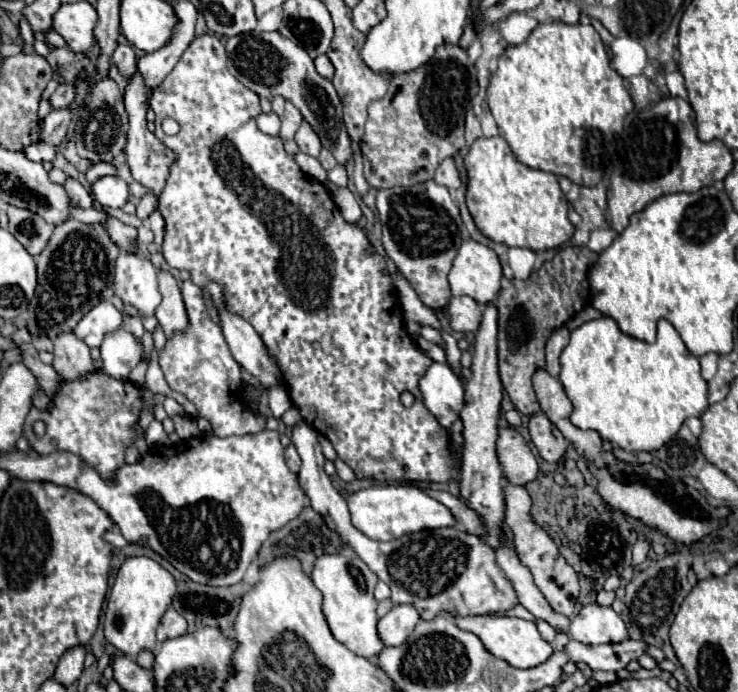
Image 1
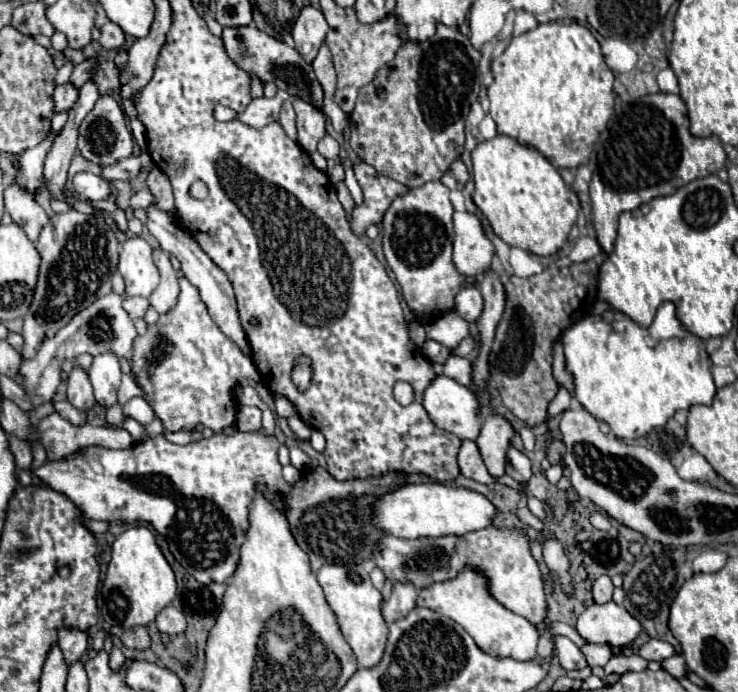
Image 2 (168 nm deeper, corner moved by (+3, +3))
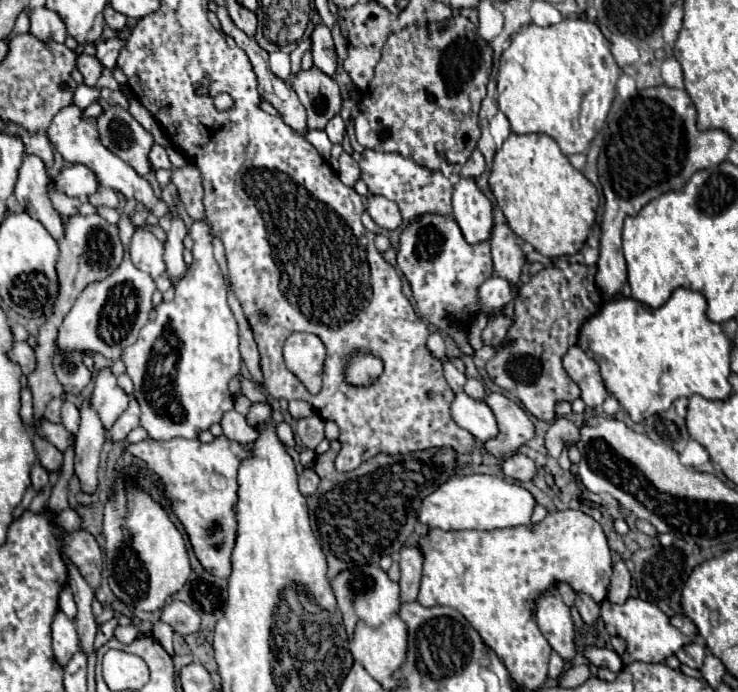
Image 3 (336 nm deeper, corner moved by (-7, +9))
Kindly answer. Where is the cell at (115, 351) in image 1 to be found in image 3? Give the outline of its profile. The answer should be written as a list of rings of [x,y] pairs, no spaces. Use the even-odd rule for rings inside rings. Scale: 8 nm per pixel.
[[[102,367],[96,377],[96,387],[92,393],[92,405],[98,411],[104,427],[112,427],[112,423],[126,411],[130,403],[130,395],[118,387],[118,377],[114,375],[112,367]]]

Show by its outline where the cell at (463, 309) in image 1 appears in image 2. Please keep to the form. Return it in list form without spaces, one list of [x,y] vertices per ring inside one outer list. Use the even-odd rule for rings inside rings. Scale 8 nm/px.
[[[464,287],[458,295],[456,295],[456,305],[454,305],[456,313],[466,319],[468,323],[476,321],[482,311],[484,311],[484,299],[482,293],[476,287]]]

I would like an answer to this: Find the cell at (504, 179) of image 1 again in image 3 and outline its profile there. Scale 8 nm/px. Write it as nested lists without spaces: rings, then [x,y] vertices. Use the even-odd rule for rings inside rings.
[[[510,133],[492,159],[488,185],[510,229],[538,253],[560,257],[574,255],[582,249],[596,217],[598,193],[596,187],[570,165],[552,137],[542,133]]]

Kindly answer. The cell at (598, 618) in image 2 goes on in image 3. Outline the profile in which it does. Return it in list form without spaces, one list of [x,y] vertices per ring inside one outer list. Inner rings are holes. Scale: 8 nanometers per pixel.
[[[628,597],[626,603],[616,605],[610,601],[602,601],[600,603],[600,617],[604,621],[604,627],[610,635],[618,635],[626,641],[626,653],[622,657],[624,665],[630,665],[634,661],[644,661],[644,663],[662,663],[668,655],[674,655],[674,651],[678,651],[682,645],[690,643],[692,637],[682,635],[676,627],[670,625],[668,617],[652,603],[642,601],[642,599],[634,599]]]

